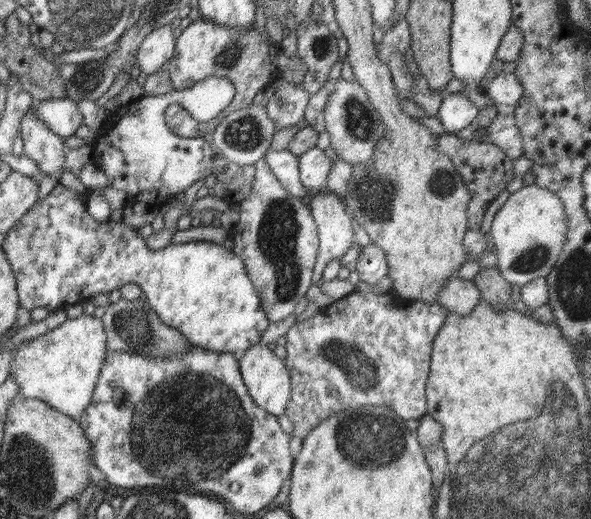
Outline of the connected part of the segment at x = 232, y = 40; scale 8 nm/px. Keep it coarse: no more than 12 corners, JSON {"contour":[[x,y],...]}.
{"contour":[[200,17],[175,39],[174,90],[207,77],[235,87],[223,115],[274,81],[269,42],[254,28]]}

